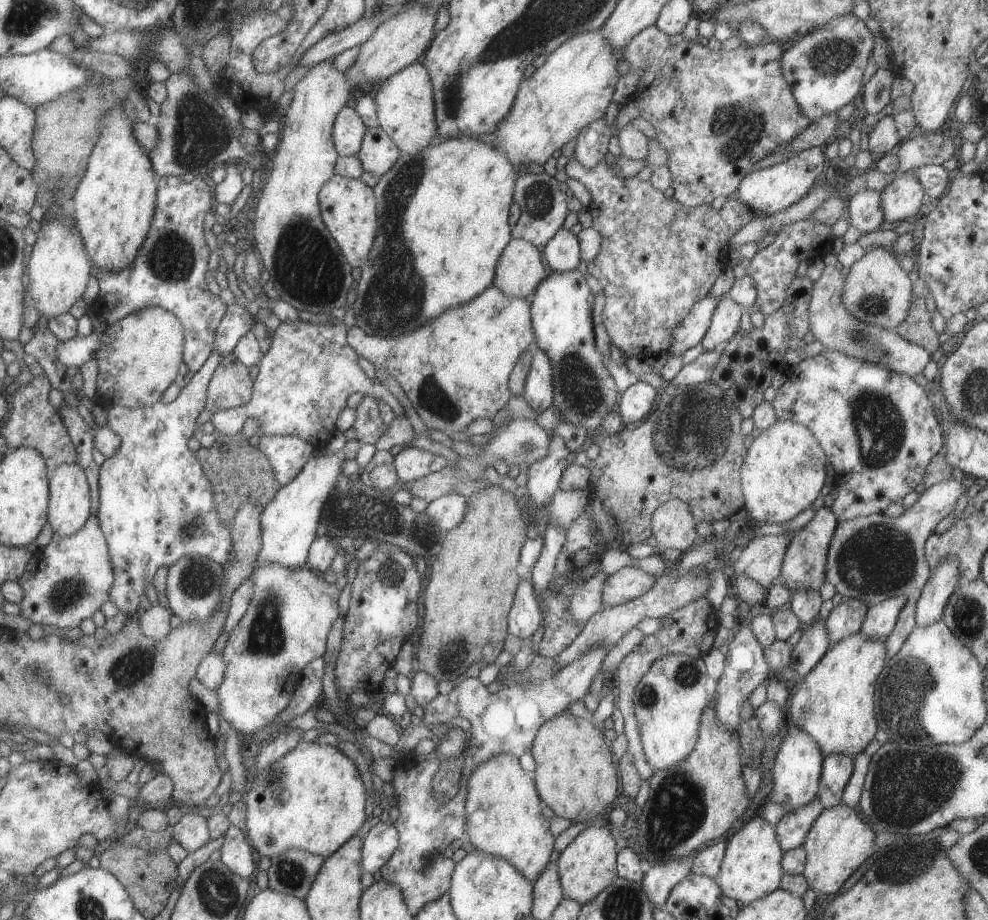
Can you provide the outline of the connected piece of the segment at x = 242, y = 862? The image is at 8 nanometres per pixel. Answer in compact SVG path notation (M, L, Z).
M232 825L224 834L225 839L221 846L221 861L238 876L248 879L256 870L254 850L246 840L244 832L239 827Z

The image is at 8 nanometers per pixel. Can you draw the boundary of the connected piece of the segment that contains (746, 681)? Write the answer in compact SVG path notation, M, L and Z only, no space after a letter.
M751 626L742 628L729 644L729 651L725 655L725 667L722 676L717 681L717 687L712 699L715 700L715 713L719 721L723 724L724 729L730 732L736 731L743 718L741 717L741 706L744 701L748 700L750 694L760 686L768 682L768 677L772 672L764 654L764 648L758 642L757 636L752 632Z

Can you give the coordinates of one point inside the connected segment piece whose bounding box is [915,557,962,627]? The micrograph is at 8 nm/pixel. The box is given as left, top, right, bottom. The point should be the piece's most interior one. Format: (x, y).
(945, 578)

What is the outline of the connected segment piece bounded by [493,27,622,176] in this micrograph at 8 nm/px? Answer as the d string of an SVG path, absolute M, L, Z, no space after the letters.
M600 27L575 34L563 42L554 52L547 55L546 62L536 69L532 77L520 83L510 114L499 122L497 130L493 133L498 137L493 145L515 164L517 176L522 163L534 162L543 166L548 158L559 157L562 146L576 138L584 126L603 118L621 76L618 73L619 59L622 58L615 53L615 48L607 41L603 28Z

